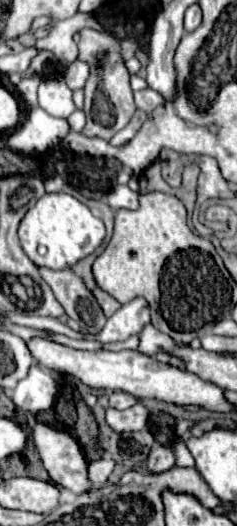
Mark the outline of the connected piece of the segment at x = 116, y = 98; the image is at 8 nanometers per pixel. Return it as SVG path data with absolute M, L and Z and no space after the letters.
M91 28L79 30L79 58L87 60L93 70L91 76L85 84L85 114L87 114L87 124L83 134L85 136L95 136L103 140L111 140L115 132L119 132L129 118L135 114L135 102L133 102L133 92L129 88L129 72L119 56L119 46L117 40L105 32L95 32Z

